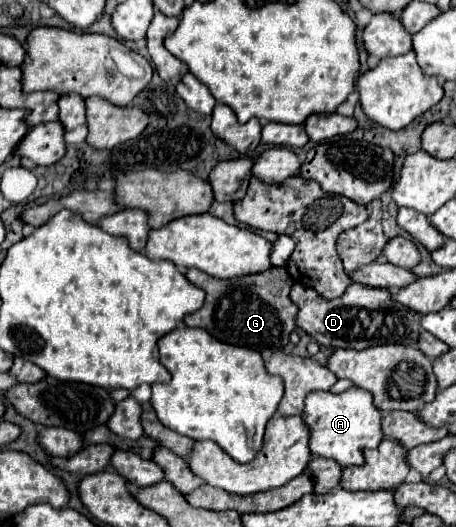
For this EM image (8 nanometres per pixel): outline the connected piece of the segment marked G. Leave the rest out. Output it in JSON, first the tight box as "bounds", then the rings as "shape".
{"bounds":[184,268,298,352],"shape":[[[190,268],[186,272],[186,278],[190,284],[206,292],[202,308],[184,318],[186,326],[204,328],[220,342],[244,346],[256,352],[262,352],[264,348],[280,350],[288,344],[288,336],[296,328],[294,318],[298,308],[292,304],[288,296],[292,280],[286,274],[286,268],[272,268],[260,274],[240,276],[234,280],[214,280],[212,276],[206,276],[204,272]]]}

